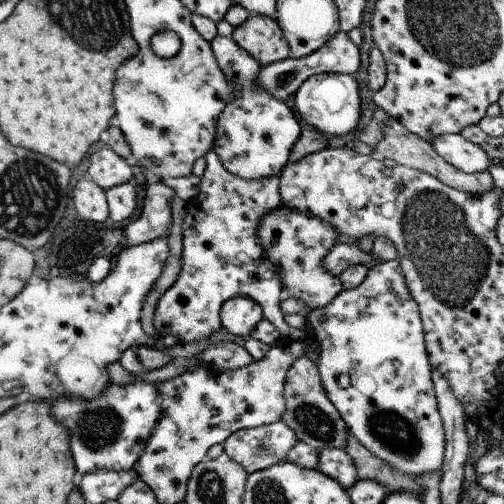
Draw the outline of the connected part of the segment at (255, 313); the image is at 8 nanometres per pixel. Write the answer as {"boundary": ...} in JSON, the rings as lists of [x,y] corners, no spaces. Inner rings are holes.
{"boundary":[[[237,296],[226,300],[220,309],[221,326],[234,337],[242,340],[248,339],[250,334],[256,330],[257,324],[264,320],[263,310],[254,300],[245,296]]]}

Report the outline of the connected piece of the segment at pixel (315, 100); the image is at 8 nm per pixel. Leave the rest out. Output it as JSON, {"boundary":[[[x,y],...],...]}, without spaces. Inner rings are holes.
{"boundary":[[[344,73],[317,74],[304,82],[294,94],[294,108],[302,118],[304,125],[321,133],[333,136],[347,136],[350,130],[356,128],[360,118],[360,98],[358,84],[352,76]]]}

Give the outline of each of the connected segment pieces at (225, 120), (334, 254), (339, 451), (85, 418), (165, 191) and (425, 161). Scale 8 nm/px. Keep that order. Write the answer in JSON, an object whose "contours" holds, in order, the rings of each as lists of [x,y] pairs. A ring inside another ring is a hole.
{"contours":[[[[216,35],[210,43],[212,50],[234,88],[232,102],[226,106],[218,120],[218,130],[214,142],[214,152],[224,168],[246,180],[260,180],[279,176],[288,165],[293,146],[301,137],[300,124],[292,110],[282,99],[274,98],[269,91],[262,90],[260,72],[262,66],[247,50],[238,46],[232,36]]],[[[338,242],[328,256],[324,258],[324,268],[328,268],[332,274],[340,276],[348,266],[372,266],[376,261],[372,251],[363,252],[358,242]]],[[[326,448],[319,451],[318,469],[330,478],[336,478],[342,486],[354,486],[359,476],[352,457],[344,448]]],[[[140,378],[126,386],[113,384],[108,394],[102,394],[102,398],[94,400],[77,401],[58,396],[46,401],[52,402],[54,418],[64,423],[72,435],[74,462],[81,476],[99,470],[132,470],[145,452],[149,438],[164,412],[160,385],[150,384]]],[[[160,180],[147,185],[142,215],[136,222],[125,227],[125,243],[122,248],[169,236],[172,225],[173,196],[176,196],[174,189]]],[[[377,107],[374,109],[373,119],[382,129],[384,136],[370,154],[372,158],[379,161],[390,158],[390,160],[397,162],[398,165],[406,165],[414,170],[431,174],[434,178],[440,180],[440,182],[456,190],[462,190],[462,192],[466,192],[466,194],[484,194],[488,192],[488,190],[492,190],[493,178],[490,171],[484,170],[484,172],[466,174],[458,170],[453,164],[450,164],[445,158],[442,158],[442,156],[434,150],[432,144],[422,140],[422,138],[416,136],[416,134],[412,134],[409,130],[406,130],[401,122],[394,120],[394,118],[390,118],[390,116],[386,114],[386,111],[381,108]]]]}

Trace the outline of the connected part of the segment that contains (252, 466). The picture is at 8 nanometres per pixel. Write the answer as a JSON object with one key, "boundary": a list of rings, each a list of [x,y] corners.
{"boundary":[[[280,420],[272,424],[256,426],[256,428],[242,428],[234,434],[230,434],[230,437],[224,442],[224,453],[234,462],[245,467],[249,474],[252,474],[288,461],[287,458],[298,441],[300,440],[293,427]]]}

